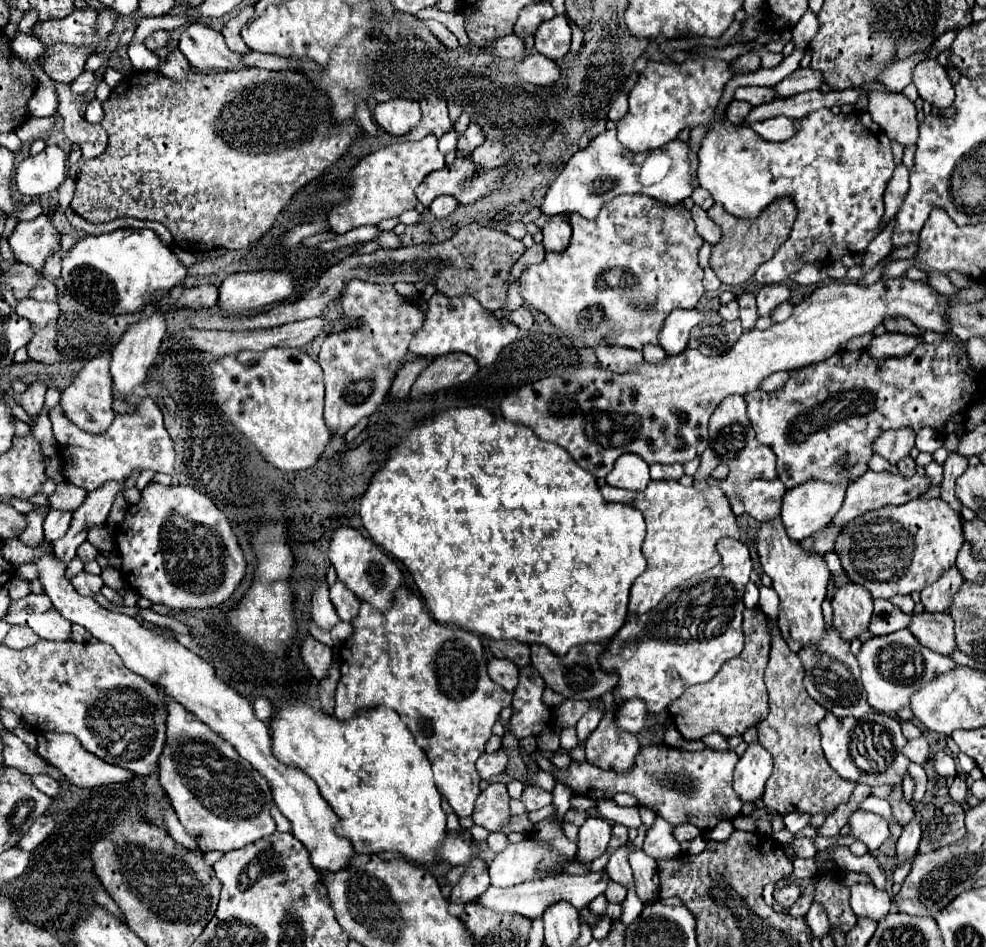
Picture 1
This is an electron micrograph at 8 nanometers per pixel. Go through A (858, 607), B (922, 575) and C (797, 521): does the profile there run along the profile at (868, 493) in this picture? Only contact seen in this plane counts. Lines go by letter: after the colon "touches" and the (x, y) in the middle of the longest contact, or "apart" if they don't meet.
A: apart
B: touches (878, 509)
C: touches (841, 503)

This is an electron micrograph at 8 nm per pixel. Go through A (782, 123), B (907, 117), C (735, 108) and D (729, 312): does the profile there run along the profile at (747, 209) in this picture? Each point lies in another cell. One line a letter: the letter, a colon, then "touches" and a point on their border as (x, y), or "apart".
A: touches (772, 140)
B: touches (878, 125)
C: touches (729, 121)
D: apart

